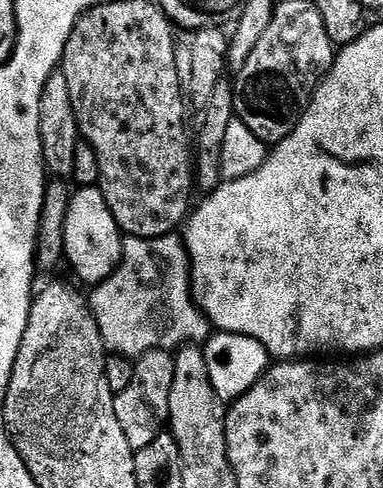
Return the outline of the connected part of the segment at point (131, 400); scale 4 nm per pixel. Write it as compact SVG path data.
M170 350L145 352L135 359L135 372L129 389L120 391L115 396L117 421L121 421L121 429L125 437L129 437L129 445L135 452L145 449L149 441L156 439L170 420L169 393L173 393L174 372L175 356Z

